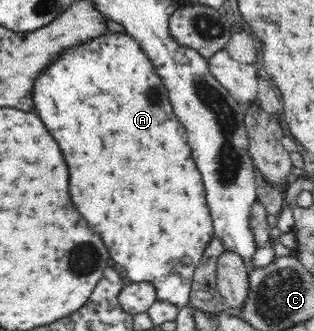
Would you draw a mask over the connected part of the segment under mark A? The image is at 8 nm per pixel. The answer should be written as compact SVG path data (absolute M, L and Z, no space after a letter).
M106 31L79 44L64 48L63 52L60 52L47 65L47 68L44 68L43 72L36 76L31 96L34 107L36 107L38 115L42 117L46 129L52 133L52 137L58 141L58 145L60 145L60 149L64 153L68 173L70 173L70 195L72 195L74 205L86 217L92 231L98 233L104 239L104 243L106 243L106 247L110 251L110 257L124 269L124 273L126 273L125 281L128 283L148 281L156 286L158 300L170 301L178 307L189 303L193 275L203 256L203 251L215 234L213 218L207 205L201 174L194 159L190 157L190 147L188 147L188 141L186 141L186 135L184 135L184 127L178 121L178 117L174 115L174 111L172 111L168 88L164 86L164 82L156 72L150 56L144 52L144 48L140 47L140 42L128 32Z

